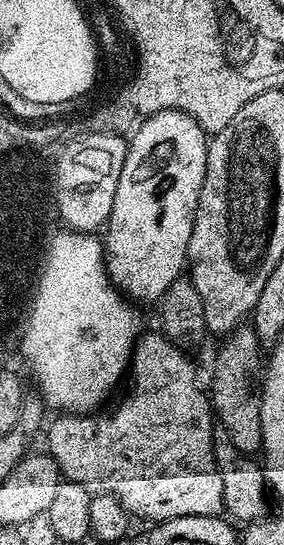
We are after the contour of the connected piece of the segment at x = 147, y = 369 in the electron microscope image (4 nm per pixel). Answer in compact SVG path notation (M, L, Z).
M159 332L141 333L137 338L135 346L132 347L132 360L130 363L130 378L132 383L128 386L128 395L117 404L116 410L109 414L101 413L99 416L87 414L69 414L67 412L56 416L56 419L49 421L46 426L48 430L47 453L52 455L52 459L58 464L61 475L67 481L85 486L92 494L110 494L119 500L122 508L133 518L145 518L145 523L159 524L177 518L178 516L210 516L219 515L223 511L222 476L215 464L214 448L212 447L212 433L214 429L214 415L212 403L209 395L200 387L200 382L196 379L196 366L188 359L189 351L185 347L179 346L176 342L171 342L165 334Z

